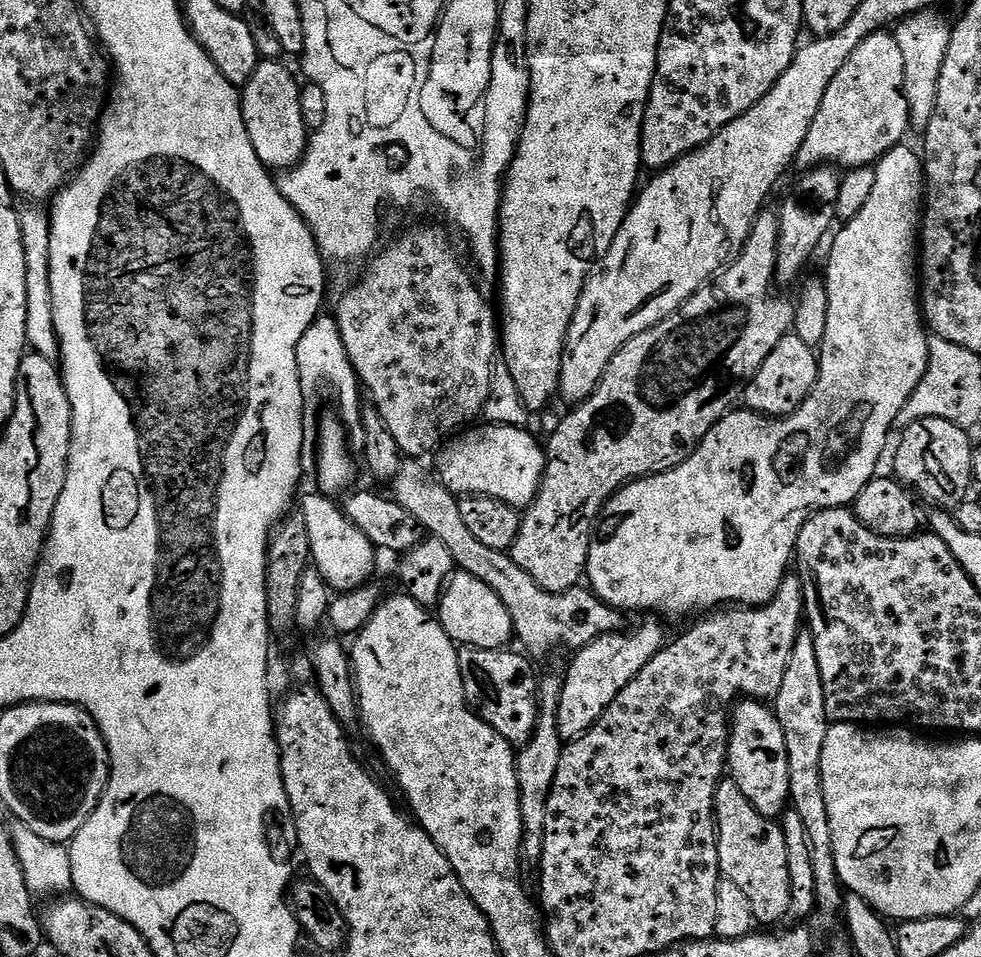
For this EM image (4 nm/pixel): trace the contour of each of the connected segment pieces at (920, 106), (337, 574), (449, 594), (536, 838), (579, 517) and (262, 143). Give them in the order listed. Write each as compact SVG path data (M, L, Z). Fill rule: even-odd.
M933 11L917 13L902 20L894 30L898 48L902 51L904 93L909 111L909 127L913 133L922 134L928 128L937 104L938 78L942 62L949 48L951 25Z
M315 494L308 496L304 501L301 499L298 504L299 515L303 516L306 522L306 534L310 534L311 563L322 574L328 587L337 593L350 592L354 588L363 588L365 584L373 579L372 567L376 564L378 550L348 520L341 505L335 504L333 497L328 494Z
M457 571L448 581L440 597L438 619L446 634L460 646L504 650L509 647L508 639L511 641L514 636L512 619L502 598L498 598L498 594L494 594L486 582L461 571Z
M559 675L548 676L539 681L538 703L540 717L536 720L536 729L530 738L519 749L516 757L516 773L518 774L518 790L520 791L520 809L522 810L522 826L524 837L520 850L525 861L532 866L539 865L542 858L542 842L546 828L546 802L550 798L550 790L554 786L554 774L558 774L558 762L566 747L565 740L558 734L558 698L562 694L562 680Z
M771 210L761 212L756 217L756 224L752 227L752 232L748 235L748 241L745 242L740 255L731 264L727 265L723 271L713 276L703 288L698 289L677 312L670 314L670 318L666 318L662 322L655 324L650 330L630 338L630 342L626 342L626 346L622 346L622 350L618 350L618 354L614 354L610 366L606 366L606 370L600 379L600 385L594 390L591 398L575 405L569 411L572 413L553 430L548 444L546 440L546 463L544 465L544 474L540 478L540 489L537 490L531 504L528 505L526 511L521 515L518 538L512 543L510 549L512 560L518 562L518 566L522 566L522 570L526 570L526 574L530 574L530 578L534 578L534 582L538 582L538 586L542 586L542 590L546 590L552 596L554 594L562 594L570 591L571 588L577 587L585 579L588 571L588 555L592 545L592 533L608 499L620 488L623 488L625 484L639 477L656 476L659 472L669 472L671 468L676 468L682 462L686 462L686 458L690 458L697 446L704 441L705 434L720 419L733 411L735 404L732 403L735 400L737 403L743 397L744 388L754 378L754 374L758 374L762 362L766 362L770 350L774 350L774 346L778 346L778 342L782 342L782 338L792 332L792 323L796 317L795 303L791 299L787 300L786 297L779 296L772 289L772 284L775 285L777 283L776 251L778 250L779 237L779 215L775 211L771 212Z
M265 59L242 88L246 134L250 134L254 154L269 170L287 170L299 164L310 139L306 122L302 122L301 85L296 84L291 70L280 64L275 59Z

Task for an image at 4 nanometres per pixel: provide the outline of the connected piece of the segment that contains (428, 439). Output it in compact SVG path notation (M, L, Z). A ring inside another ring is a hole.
M412 228L409 232L402 233L380 257L378 256L371 261L373 264L365 270L364 277L341 298L340 305L334 311L334 317L359 383L368 396L372 395L369 396L371 403L375 404L378 414L382 414L386 430L394 434L394 442L398 442L400 451L405 457L424 458L420 456L426 455L427 452L435 453L441 445L451 440L461 430L467 429L473 423L471 420L475 416L479 417L484 407L488 405L492 389L492 373L498 360L498 320L494 315L493 305L491 308L484 301L484 296L480 293L475 278L472 277L473 269L471 267L468 269L464 265L459 250L452 245L452 240L446 233L439 232L436 228Z

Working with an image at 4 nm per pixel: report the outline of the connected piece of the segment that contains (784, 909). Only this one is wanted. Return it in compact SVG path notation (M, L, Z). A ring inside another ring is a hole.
M731 778L721 780L716 797L716 837L718 838L718 858L720 859L720 871L723 879L734 882L746 898L750 898L750 907L754 909L757 921L764 926L776 926L780 919L788 916L790 906L790 870L786 862L786 838L779 823L771 816L758 814L754 806L738 790L738 786Z

